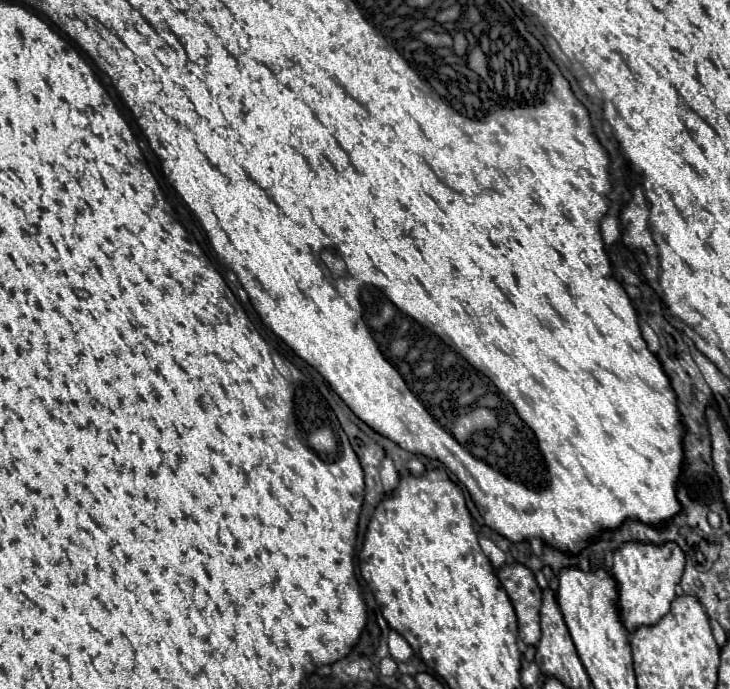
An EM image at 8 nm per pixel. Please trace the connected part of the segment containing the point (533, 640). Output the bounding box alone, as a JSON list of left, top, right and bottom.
[497,564,541,646]

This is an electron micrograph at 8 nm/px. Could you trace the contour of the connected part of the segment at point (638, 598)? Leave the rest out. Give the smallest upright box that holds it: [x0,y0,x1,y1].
[609,542,685,632]

